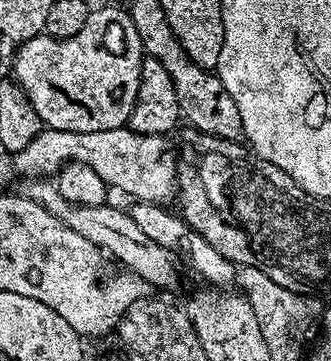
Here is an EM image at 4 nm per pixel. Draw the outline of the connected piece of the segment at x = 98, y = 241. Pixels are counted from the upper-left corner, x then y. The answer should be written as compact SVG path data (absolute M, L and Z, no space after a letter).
M46 177L23 178L17 184L16 191L26 199L36 201L36 205L48 209L52 217L56 217L61 223L68 225L76 233L80 233L80 237L84 237L95 247L102 249L106 246L127 267L123 268L131 276L141 280L143 284L151 283L154 287L170 287L177 281L178 275L174 272L175 260L171 252L146 237L140 225L132 221L129 210L122 208L121 211L118 207L110 207L111 205L76 205L68 201L64 193L60 193L57 182Z

